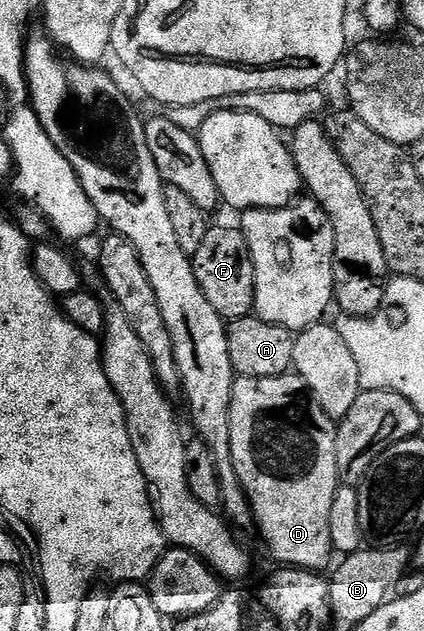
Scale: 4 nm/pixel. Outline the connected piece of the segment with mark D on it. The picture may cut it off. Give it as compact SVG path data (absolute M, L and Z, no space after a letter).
M289 373L278 377L246 377L237 378L232 386L232 400L230 401L230 453L234 461L234 470L238 481L244 486L244 491L248 495L248 505L251 518L256 519L256 527L260 530L260 535L264 538L264 543L268 546L268 551L277 559L277 564L290 567L305 567L308 571L320 571L328 563L328 558L334 555L332 538L330 537L330 505L334 505L337 487L341 486L338 465L336 464L336 429L337 424L326 412L314 401L314 397L308 392L308 386L300 380L299 375Z

